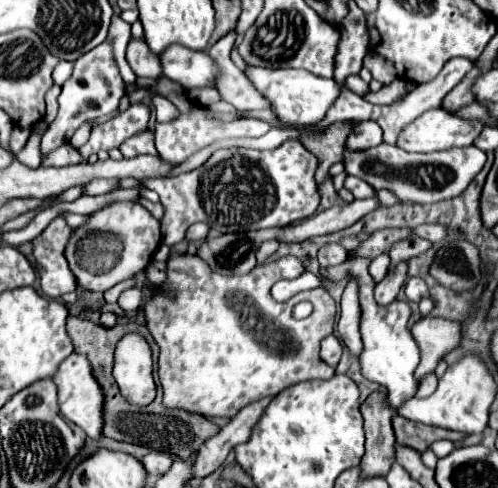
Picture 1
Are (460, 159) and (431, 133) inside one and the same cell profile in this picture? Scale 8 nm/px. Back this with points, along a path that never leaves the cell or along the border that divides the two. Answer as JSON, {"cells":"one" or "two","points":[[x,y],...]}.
{"cells":"two","points":[[396,145],[399,148],[406,150],[407,152],[414,153],[429,153],[434,151],[460,149],[464,148],[465,146],[473,145]]}

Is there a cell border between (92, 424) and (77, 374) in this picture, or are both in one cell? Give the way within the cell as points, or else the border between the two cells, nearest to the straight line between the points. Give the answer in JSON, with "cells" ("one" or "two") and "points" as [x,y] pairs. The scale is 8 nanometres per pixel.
{"cells":"one","points":[[79,399]]}

